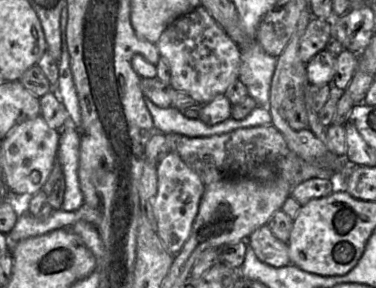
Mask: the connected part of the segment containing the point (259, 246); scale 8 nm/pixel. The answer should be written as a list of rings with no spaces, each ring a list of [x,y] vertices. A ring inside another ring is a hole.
[[[266,225],[256,229],[246,240],[256,257],[272,267],[291,264],[287,243],[277,239]]]

